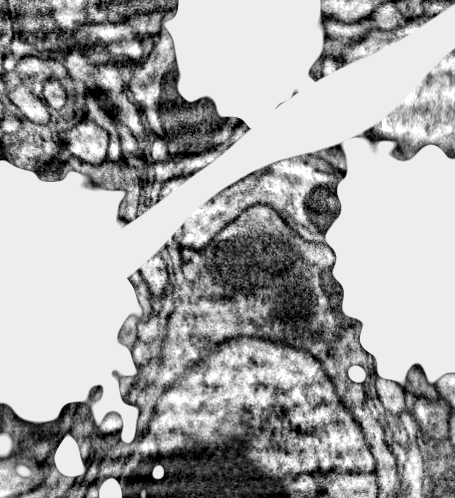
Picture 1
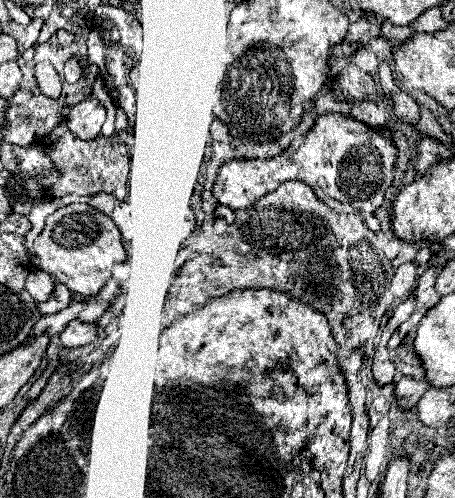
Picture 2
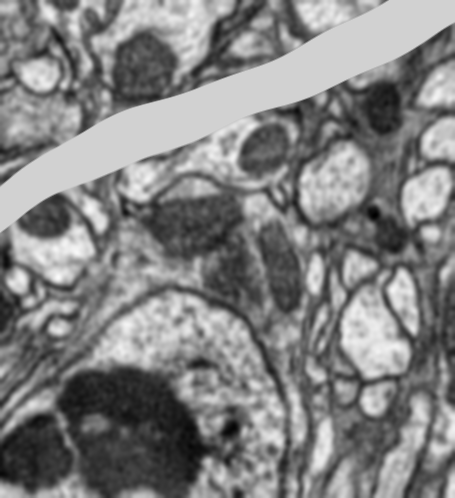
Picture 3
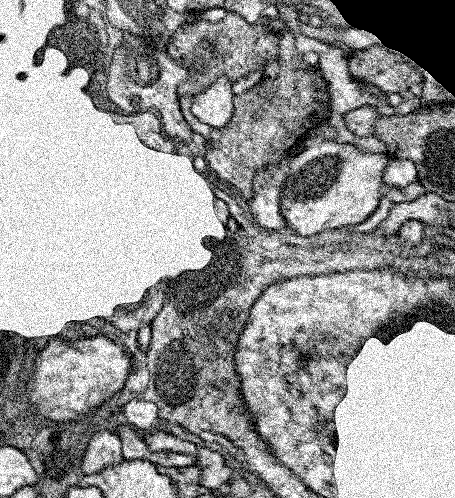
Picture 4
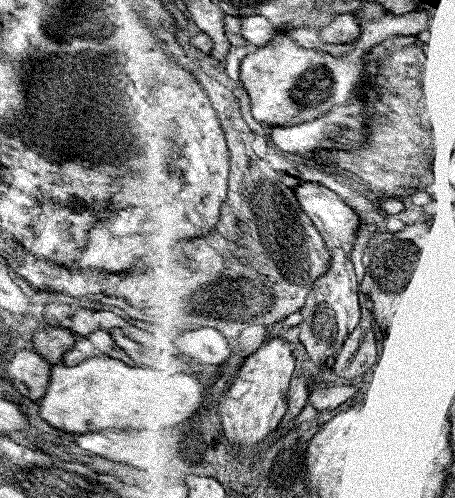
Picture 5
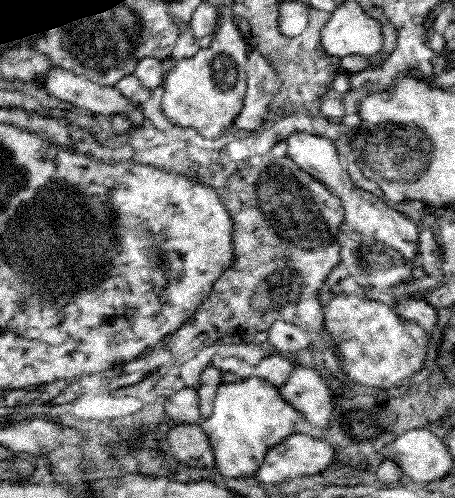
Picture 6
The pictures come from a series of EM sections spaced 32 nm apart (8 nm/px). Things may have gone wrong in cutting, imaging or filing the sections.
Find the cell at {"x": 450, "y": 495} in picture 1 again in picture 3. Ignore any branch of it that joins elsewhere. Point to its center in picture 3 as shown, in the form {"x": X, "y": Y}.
{"x": 340, "y": 489}

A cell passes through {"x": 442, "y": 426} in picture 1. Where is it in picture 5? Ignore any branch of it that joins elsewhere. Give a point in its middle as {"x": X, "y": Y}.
{"x": 51, "y": 343}

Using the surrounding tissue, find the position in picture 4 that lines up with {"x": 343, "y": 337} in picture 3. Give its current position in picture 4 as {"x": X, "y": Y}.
{"x": 156, "y": 477}

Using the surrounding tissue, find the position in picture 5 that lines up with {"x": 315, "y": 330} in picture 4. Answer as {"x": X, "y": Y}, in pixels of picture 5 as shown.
{"x": 182, "y": 148}

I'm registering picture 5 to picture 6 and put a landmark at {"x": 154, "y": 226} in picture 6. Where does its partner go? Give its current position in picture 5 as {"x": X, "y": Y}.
{"x": 178, "y": 136}

